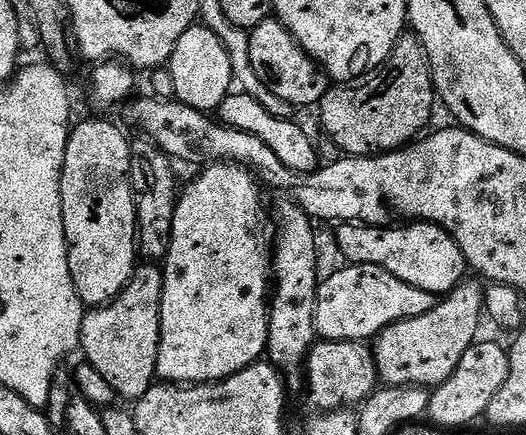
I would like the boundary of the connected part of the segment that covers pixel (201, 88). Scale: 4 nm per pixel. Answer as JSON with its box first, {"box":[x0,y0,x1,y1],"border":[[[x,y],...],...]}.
{"box":[167,24,234,111],"border":[[[195,24],[183,32],[183,36],[179,36],[179,44],[175,44],[175,52],[169,57],[167,69],[171,72],[171,80],[175,80],[176,101],[196,110],[216,111],[230,95],[234,85],[227,48],[223,48],[219,36],[215,36],[215,32],[211,32],[204,24]]]}

